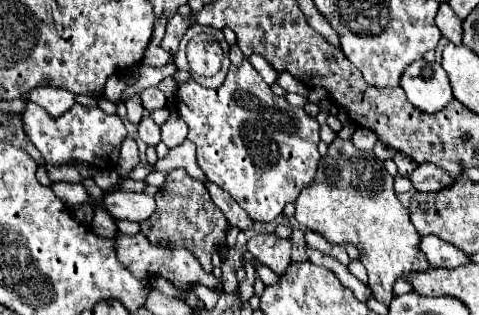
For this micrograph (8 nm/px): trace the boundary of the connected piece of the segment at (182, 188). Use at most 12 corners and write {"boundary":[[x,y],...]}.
{"boundary":[[175,169],[141,233],[187,247],[211,273],[229,221],[205,185]]}

